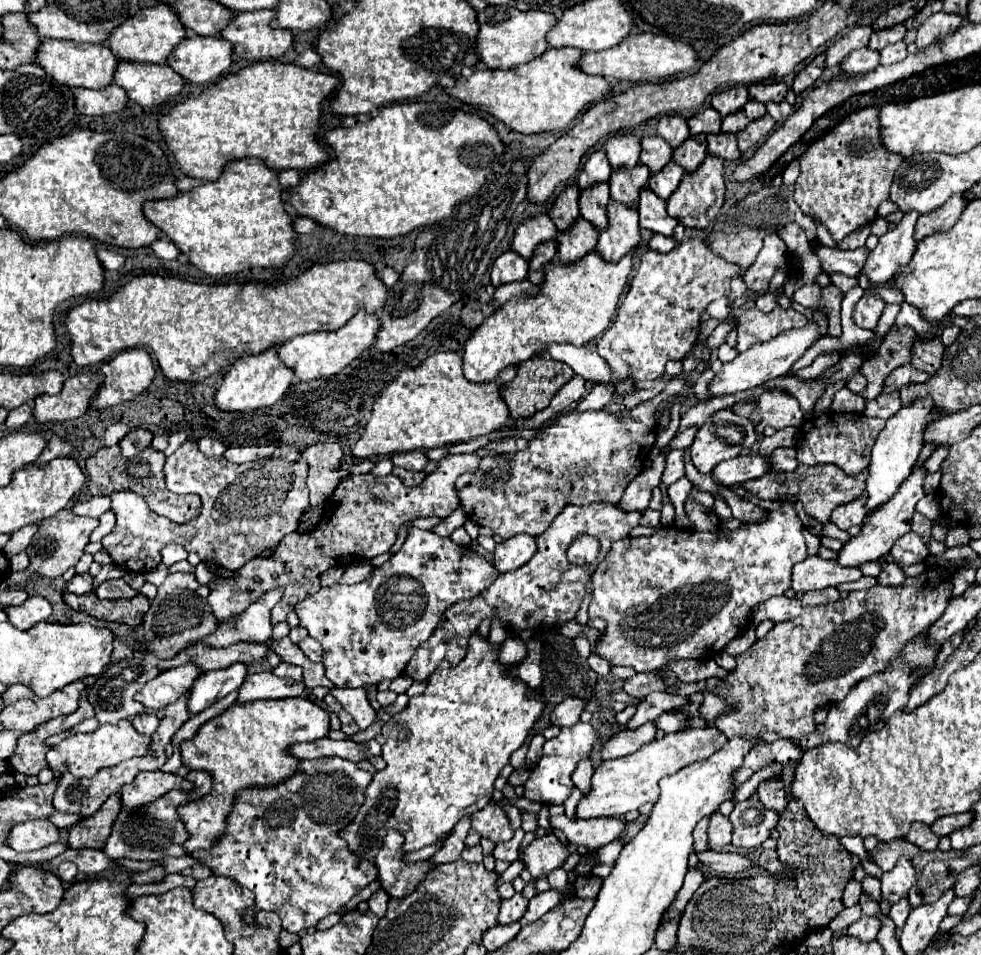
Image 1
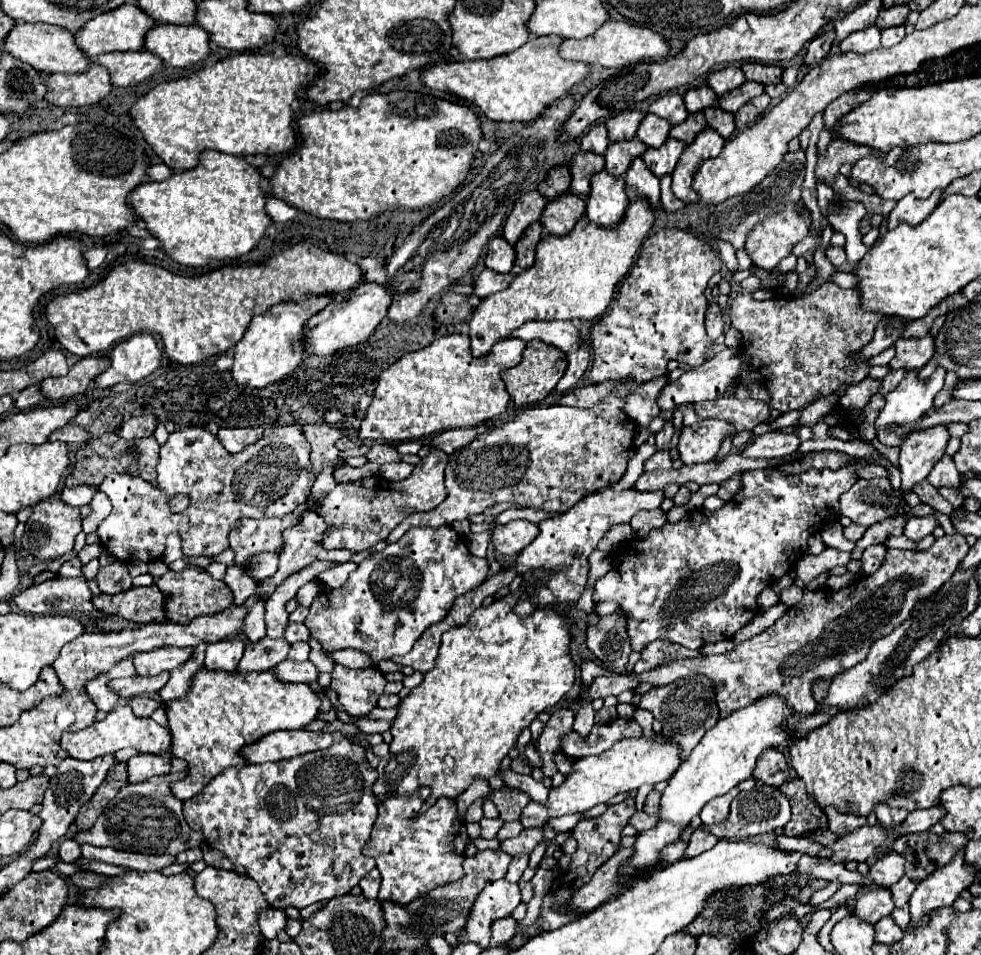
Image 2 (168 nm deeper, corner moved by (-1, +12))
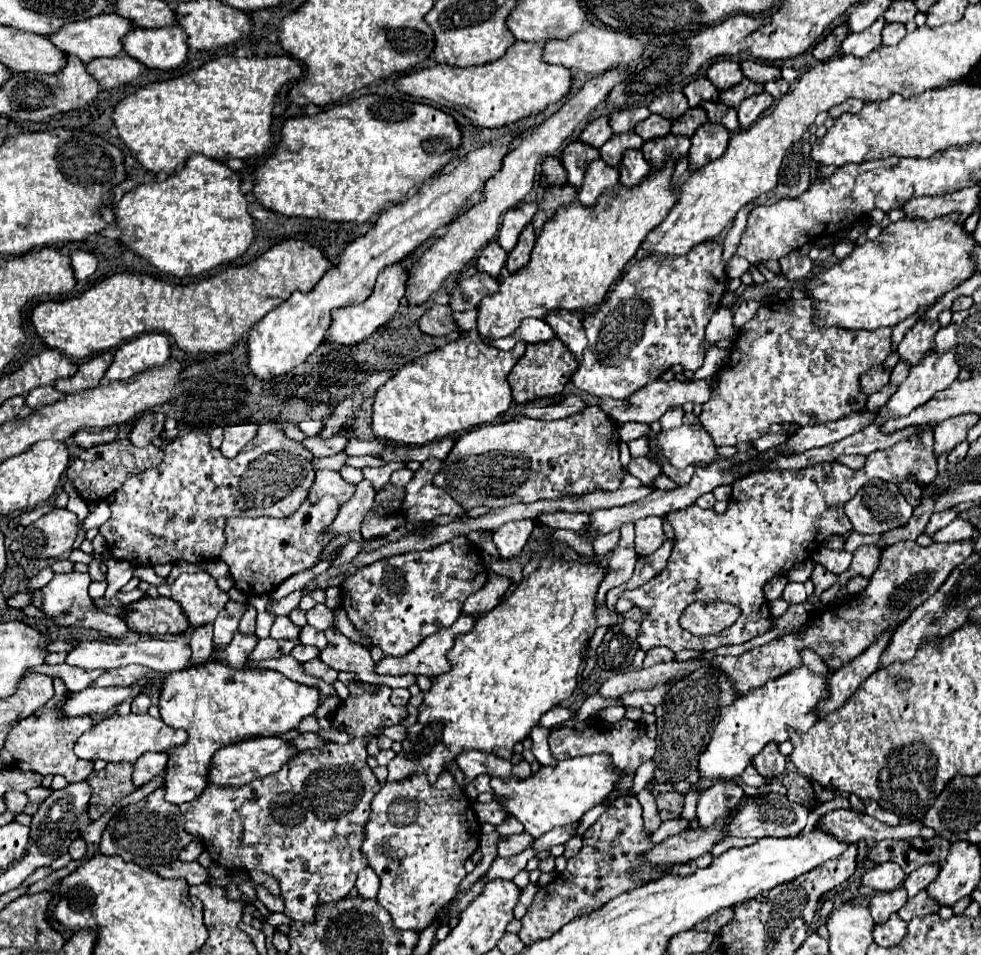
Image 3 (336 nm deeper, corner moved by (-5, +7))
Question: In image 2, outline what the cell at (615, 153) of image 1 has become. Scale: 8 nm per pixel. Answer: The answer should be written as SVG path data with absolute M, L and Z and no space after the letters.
M626 110L618 116L612 116L606 120L608 126L608 138L612 142L622 142L622 140L630 140L636 136L636 130L642 122L646 114L642 110Z

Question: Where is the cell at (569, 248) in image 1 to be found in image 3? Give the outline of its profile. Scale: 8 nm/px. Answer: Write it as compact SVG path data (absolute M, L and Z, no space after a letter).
M564 185L564 187L554 187L554 189L546 189L544 193L544 201L538 205L538 213L532 221L536 233L542 231L544 223L548 219L554 217L554 213L560 209L560 207L566 207L566 205L572 205L576 201L576 195L578 191L572 187L572 185Z

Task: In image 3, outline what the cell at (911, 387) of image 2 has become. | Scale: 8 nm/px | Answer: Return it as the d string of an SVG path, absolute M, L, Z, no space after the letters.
M930 351L930 355L926 355L918 365L914 365L914 369L910 369L906 381L888 399L886 409L894 417L908 415L922 403L930 401L940 389L948 389L956 381L958 371L960 367L952 353L936 355Z

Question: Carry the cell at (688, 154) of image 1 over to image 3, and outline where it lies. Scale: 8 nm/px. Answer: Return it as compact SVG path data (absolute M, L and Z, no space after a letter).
M702 107L688 109L678 121L672 123L672 133L682 135L682 137L692 137L694 131L706 123L706 111Z

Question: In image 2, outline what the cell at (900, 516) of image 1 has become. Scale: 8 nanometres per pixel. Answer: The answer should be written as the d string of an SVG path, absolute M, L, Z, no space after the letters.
M944 424L912 432L906 438L906 444L902 444L900 448L900 462L898 462L904 492L910 492L916 482L926 480L934 464L944 456L948 440L950 432L948 426Z

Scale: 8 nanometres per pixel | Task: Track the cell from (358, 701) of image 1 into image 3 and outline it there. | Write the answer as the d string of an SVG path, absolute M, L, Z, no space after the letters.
M350 683L348 689L350 689L348 699L344 699L344 701L340 703L340 707L338 707L338 711L336 711L336 715L334 715L334 719L332 719L334 725L338 725L338 723L344 723L344 725L346 725L346 731L352 735L352 741L350 741L348 745L328 743L328 745L324 745L324 747L308 749L308 751L302 753L302 757L294 757L294 761L290 761L290 765L286 765L286 769L280 769L278 773L274 773L274 775L270 775L270 777L254 779L254 781L250 781L248 785L242 785L242 787L208 785L200 797L196 797L196 799L190 801L190 803L182 803L182 805L180 805L180 813L182 813L184 819L186 819L186 827L184 827L184 829L186 829L190 835L200 835L200 837L204 837L204 847L206 847L206 851L210 853L210 857L214 859L214 863L218 863L218 865L222 865L222 867L226 867L226 869L230 869L230 871L254 871L254 869L256 869L256 871L262 871L262 873L272 875L272 877L278 881L278 885L280 885L280 897L284 899L284 913L286 913L292 921L300 921L300 923L310 923L310 921L314 921L314 915L316 915L318 905L344 899L344 897L352 891L358 873L368 867L368 861L366 861L366 857L364 857L362 851L360 851L360 845L362 845L362 841L364 841L364 825L366 825L366 819L370 817L370 803L372 803L372 799L376 797L376 793L382 789L382 783L378 783L376 775L372 773L372 769L370 769L368 763L366 763L366 743L368 743L366 739L368 739L370 735L380 735L382 729L388 727L388 725L398 725L398 723L408 715L408 713L406 713L406 707L394 707L394 705L390 703L390 691L392 691L392 689L386 687L386 685L378 685L374 693L368 693L364 687L360 687L360 685L356 685L356 683Z

